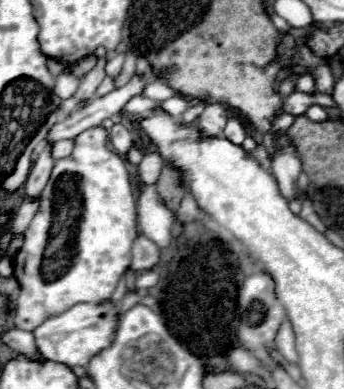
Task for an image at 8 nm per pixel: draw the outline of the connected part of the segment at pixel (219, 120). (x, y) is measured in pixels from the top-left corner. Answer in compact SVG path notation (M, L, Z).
M213 103L207 105L205 111L197 117L195 127L201 133L201 139L207 139L207 137L221 137L225 123L227 123L227 109L221 103Z

